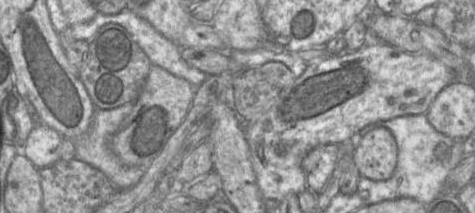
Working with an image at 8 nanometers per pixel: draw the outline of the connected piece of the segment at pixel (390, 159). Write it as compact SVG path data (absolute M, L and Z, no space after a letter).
M376 127L355 140L353 162L360 176L374 181L388 180L396 169L398 158L392 133L387 128Z

